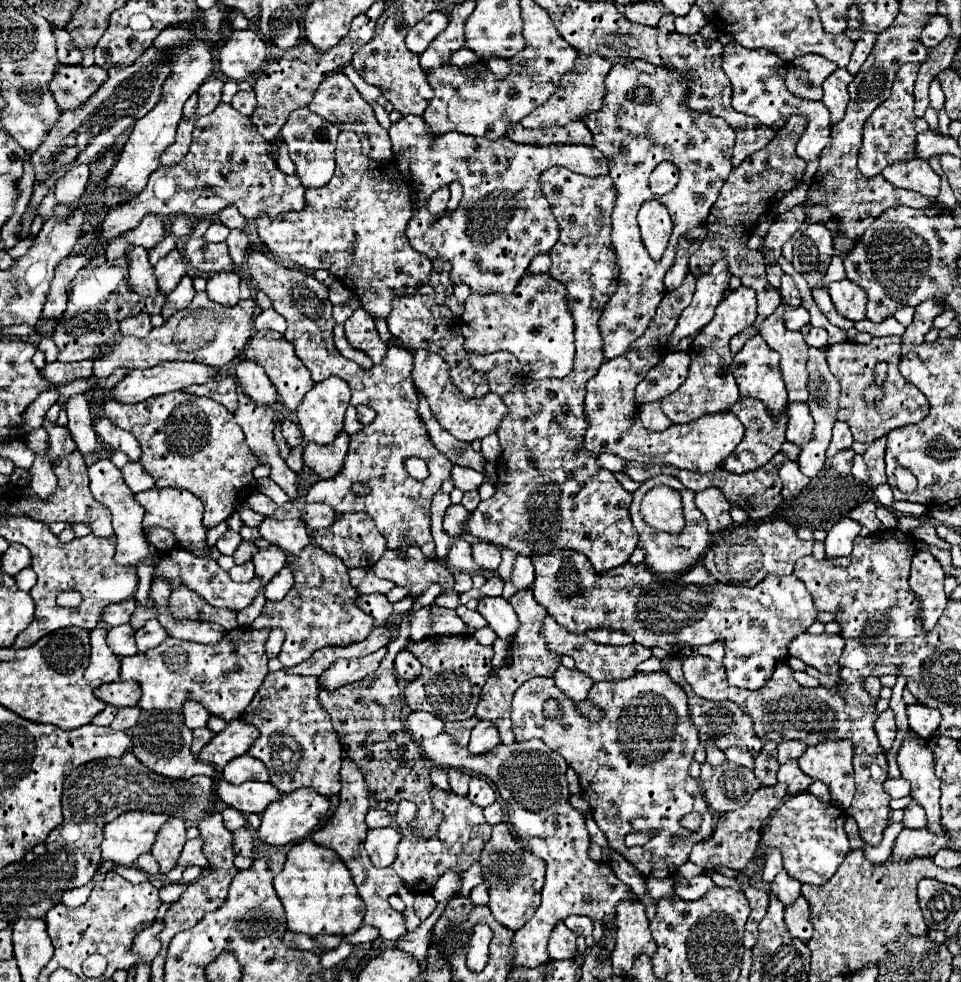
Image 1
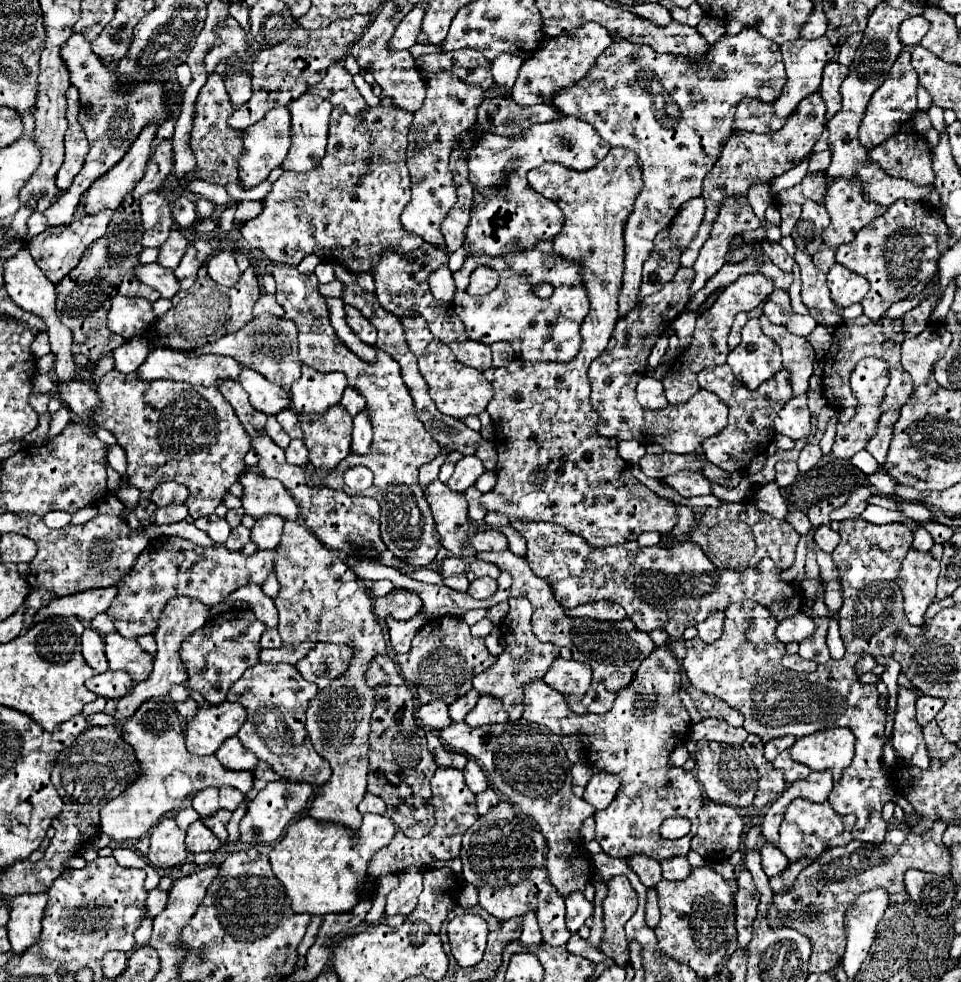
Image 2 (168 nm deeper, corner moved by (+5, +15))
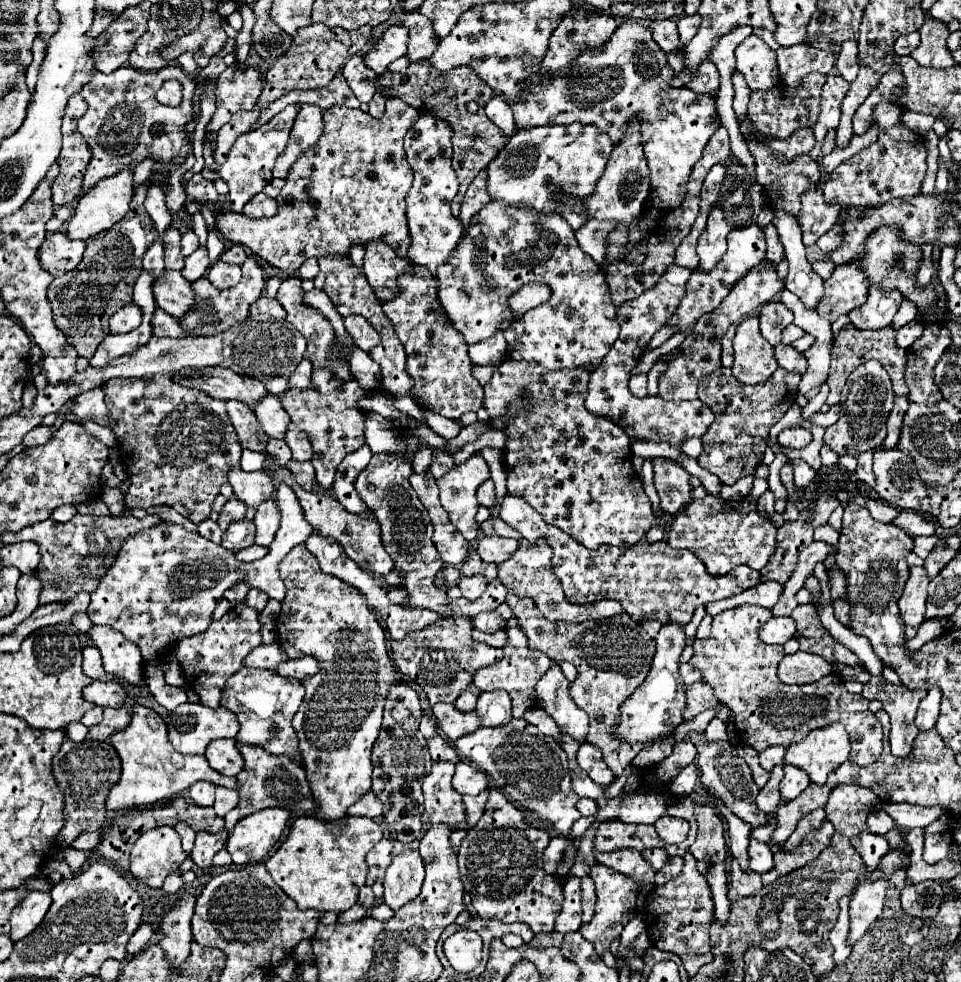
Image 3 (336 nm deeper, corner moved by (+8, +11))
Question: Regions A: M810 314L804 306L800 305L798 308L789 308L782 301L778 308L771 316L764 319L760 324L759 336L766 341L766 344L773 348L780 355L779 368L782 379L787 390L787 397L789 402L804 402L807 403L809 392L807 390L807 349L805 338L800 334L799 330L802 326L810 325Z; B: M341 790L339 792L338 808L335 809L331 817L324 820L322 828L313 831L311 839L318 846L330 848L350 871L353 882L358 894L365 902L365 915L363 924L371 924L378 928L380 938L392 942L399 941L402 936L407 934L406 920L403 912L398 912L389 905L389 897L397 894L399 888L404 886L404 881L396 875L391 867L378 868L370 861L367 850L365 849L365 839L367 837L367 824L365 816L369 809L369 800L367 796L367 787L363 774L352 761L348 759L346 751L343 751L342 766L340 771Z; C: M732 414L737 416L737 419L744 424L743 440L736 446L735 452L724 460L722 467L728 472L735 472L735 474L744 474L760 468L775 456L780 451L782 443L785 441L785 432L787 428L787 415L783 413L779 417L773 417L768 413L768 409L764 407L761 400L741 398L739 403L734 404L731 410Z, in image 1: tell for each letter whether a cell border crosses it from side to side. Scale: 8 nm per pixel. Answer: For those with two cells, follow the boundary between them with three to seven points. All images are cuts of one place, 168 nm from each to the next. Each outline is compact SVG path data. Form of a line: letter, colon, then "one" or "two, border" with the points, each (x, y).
A: two, border (786, 306), (783, 311), (783, 323), (789, 329), (798, 331)
B: one
C: one

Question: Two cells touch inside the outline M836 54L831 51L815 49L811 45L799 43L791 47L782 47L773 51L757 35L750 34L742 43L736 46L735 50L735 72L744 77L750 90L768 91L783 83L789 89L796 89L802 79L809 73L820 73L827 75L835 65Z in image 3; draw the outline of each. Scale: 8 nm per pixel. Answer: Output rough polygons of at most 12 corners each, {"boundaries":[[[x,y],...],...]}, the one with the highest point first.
{"boundaries":[[[755,34],[736,46],[750,90],[781,83],[776,52]],[[806,42],[775,52],[781,83],[796,89],[809,73],[828,76],[835,53]]]}

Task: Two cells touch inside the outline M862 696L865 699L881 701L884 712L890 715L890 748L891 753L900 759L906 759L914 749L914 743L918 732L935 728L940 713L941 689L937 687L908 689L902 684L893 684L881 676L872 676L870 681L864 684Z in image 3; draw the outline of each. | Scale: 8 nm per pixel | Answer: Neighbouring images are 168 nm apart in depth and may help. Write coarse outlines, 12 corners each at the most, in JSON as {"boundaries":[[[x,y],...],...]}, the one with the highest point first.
{"boundaries":[[[881,676],[864,684],[865,699],[890,715],[891,753],[914,749],[924,688],[908,689]],[[928,688],[915,724],[919,732],[935,728],[941,689]]]}

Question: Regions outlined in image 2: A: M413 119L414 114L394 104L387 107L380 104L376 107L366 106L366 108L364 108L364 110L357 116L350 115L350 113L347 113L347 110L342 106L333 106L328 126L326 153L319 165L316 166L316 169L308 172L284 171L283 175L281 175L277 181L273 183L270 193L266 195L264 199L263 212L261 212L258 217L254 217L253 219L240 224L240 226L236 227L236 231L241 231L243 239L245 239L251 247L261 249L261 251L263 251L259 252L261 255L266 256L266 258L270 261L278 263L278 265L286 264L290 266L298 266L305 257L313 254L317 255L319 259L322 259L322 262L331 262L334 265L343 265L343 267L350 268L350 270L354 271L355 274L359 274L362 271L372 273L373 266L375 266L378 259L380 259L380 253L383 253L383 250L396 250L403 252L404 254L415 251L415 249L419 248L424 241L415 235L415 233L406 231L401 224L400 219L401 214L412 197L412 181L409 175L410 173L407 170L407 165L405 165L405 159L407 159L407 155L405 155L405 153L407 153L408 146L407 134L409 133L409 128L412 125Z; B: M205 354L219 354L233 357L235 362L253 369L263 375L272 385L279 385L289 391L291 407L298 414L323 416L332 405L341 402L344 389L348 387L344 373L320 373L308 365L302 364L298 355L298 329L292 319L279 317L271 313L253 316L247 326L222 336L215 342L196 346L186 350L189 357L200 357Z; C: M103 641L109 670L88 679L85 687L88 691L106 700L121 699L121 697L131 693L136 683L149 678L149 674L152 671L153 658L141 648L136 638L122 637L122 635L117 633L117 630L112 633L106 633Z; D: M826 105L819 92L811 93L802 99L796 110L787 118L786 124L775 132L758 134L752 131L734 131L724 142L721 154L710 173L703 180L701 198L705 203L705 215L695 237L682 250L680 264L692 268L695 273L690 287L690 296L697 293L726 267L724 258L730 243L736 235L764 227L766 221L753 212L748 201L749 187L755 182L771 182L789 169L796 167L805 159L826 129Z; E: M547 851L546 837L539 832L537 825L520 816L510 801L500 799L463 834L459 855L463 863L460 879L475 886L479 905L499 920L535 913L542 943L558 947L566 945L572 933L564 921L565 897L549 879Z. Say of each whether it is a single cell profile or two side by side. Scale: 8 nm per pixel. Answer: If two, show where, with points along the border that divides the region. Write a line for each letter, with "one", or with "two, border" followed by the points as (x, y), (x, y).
A: one
B: two, border (302, 364), (299, 376), (290, 385), (289, 390)
C: two, border (109, 670), (119, 669), (125, 671), (136, 682)
D: two, border (745, 195), (735, 193), (720, 203), (709, 236), (699, 249), (692, 268)
E: one

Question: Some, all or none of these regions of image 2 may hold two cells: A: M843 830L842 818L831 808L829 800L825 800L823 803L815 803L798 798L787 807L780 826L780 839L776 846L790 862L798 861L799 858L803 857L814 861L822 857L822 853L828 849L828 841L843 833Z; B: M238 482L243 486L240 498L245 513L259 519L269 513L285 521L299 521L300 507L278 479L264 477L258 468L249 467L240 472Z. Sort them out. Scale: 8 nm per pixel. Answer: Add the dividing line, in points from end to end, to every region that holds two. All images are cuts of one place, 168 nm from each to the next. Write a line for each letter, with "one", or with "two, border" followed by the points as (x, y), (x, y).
A: one
B: one

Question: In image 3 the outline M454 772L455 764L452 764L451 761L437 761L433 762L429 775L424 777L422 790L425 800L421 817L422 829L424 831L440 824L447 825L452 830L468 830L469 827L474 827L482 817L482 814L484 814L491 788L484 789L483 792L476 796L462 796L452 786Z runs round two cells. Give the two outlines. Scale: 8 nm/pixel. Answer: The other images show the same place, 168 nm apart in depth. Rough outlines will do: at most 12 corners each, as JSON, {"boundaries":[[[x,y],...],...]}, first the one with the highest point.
{"boundaries":[[[433,762],[424,777],[424,831],[468,830],[455,764]],[[491,788],[463,796],[469,827],[484,814]]]}

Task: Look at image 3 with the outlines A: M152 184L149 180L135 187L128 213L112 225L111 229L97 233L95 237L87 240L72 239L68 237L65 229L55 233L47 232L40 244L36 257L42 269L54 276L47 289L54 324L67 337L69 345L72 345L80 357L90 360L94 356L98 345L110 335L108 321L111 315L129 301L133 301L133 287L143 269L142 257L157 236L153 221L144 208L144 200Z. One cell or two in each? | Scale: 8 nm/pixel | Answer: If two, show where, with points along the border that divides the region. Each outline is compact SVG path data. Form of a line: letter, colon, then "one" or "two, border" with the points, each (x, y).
A: two, border (87, 240), (84, 252), (76, 266), (70, 271), (54, 277)

